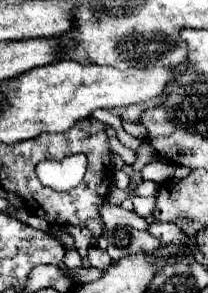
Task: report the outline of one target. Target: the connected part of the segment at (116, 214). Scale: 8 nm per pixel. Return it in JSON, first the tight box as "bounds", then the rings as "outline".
{"bounds":[100,203,148,229],"outline":[[[104,203],[104,207],[100,207],[100,215],[104,219],[106,229],[112,229],[114,225],[128,225],[132,229],[148,229],[148,221],[144,217],[140,217],[134,211],[126,211],[122,207],[112,207],[108,203]]]}

